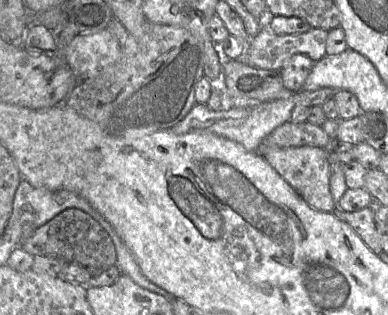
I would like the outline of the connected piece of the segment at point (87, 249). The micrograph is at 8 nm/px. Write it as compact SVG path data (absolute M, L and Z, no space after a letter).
M78 208L65 209L47 223L37 227L21 248L34 257L45 255L61 258L67 263L78 263L92 276L116 265L115 246L110 236L95 219Z

